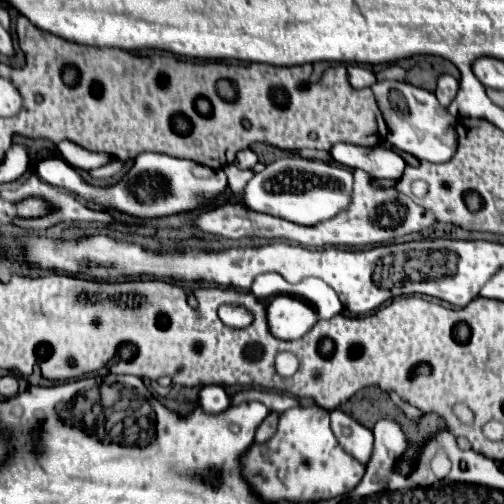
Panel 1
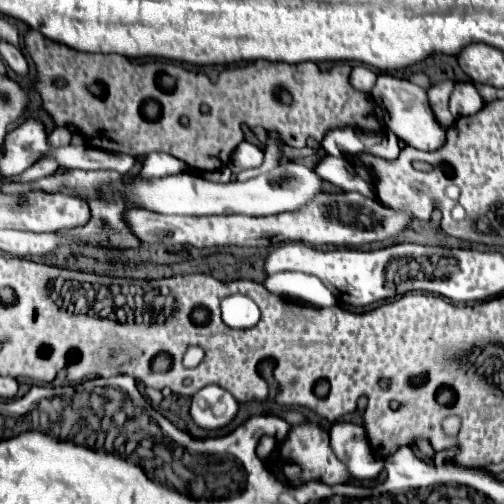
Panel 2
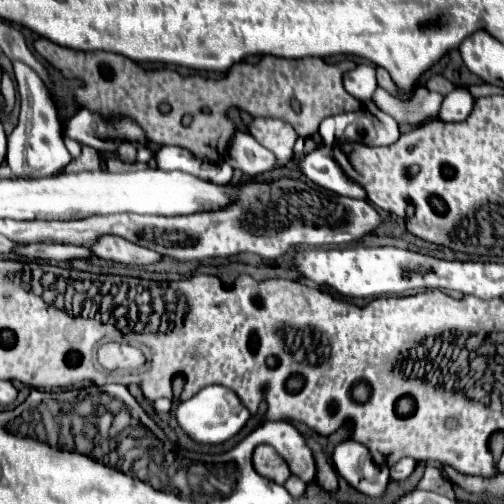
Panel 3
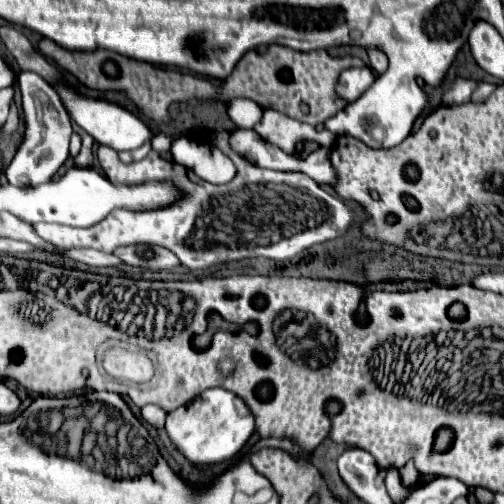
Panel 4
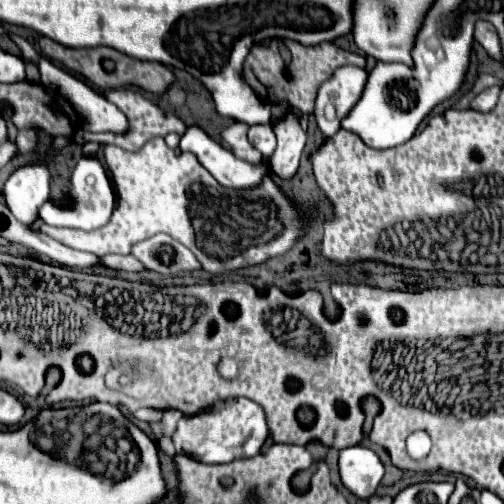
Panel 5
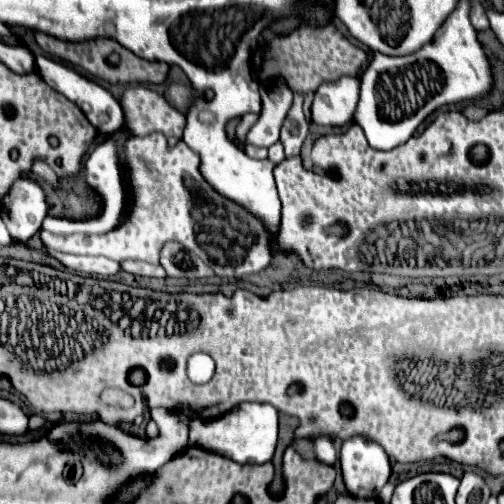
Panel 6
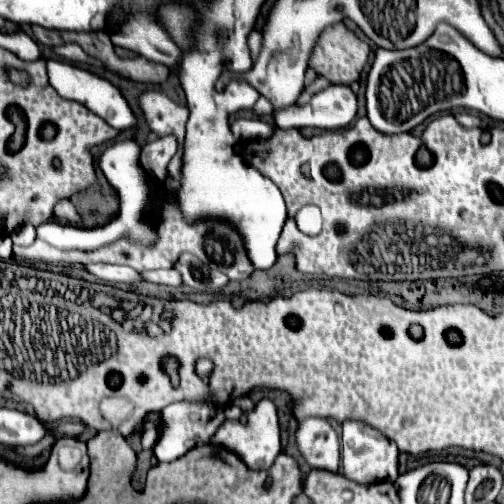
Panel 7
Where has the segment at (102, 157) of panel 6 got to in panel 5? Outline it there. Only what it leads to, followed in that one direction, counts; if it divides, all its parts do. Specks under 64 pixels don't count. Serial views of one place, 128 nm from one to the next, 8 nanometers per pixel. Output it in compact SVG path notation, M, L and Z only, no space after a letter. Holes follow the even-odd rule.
M84 156L70 178L70 204L68 206L54 206L52 202L46 202L40 208L40 218L50 226L66 226L66 228L80 228L80 230L96 230L108 224L108 218L114 210L114 188L110 186L108 172L102 160L96 156Z

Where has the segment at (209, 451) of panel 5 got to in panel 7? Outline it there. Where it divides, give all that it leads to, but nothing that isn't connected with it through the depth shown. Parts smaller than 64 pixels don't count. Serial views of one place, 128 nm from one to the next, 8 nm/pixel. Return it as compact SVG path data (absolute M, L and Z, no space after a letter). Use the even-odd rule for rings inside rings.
M266 396L256 404L256 410L246 414L244 420L226 420L212 440L216 446L224 446L232 452L236 452L242 462L252 470L268 470L276 456L280 454L280 426L278 426L278 414L274 402Z

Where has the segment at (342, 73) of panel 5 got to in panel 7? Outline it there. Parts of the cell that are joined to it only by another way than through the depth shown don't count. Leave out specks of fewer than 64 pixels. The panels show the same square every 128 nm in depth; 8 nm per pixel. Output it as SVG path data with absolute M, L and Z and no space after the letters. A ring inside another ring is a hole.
M332 84L332 88L314 94L306 106L278 108L272 118L280 128L346 128L356 118L356 94L346 84Z

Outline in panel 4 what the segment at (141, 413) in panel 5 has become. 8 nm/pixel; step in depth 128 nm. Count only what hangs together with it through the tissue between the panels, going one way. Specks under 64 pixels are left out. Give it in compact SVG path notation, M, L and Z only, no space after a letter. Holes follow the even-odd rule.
M156 404L144 406L144 408L142 408L142 418L144 418L150 426L154 426L156 430L162 430L164 424L166 424L166 412L164 412L160 406L156 406Z

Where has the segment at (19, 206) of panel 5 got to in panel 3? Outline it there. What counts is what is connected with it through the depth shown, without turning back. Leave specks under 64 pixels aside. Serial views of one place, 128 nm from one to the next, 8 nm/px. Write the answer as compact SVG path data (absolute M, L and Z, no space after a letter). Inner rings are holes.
M14 62L14 74L16 74L18 92L22 98L22 110L20 110L18 126L8 136L6 164L20 178L54 176L72 160L72 156L68 154L66 146L64 146L64 128L60 122L56 104L50 98L46 84L40 80L40 76L30 66L26 66L22 62Z

